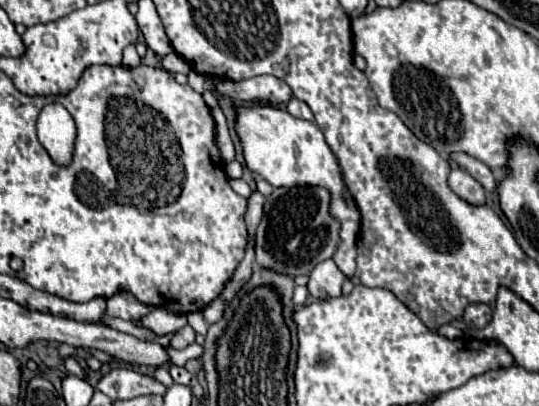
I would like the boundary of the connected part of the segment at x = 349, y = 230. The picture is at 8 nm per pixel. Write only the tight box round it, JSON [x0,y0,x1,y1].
[237,105,359,279]

